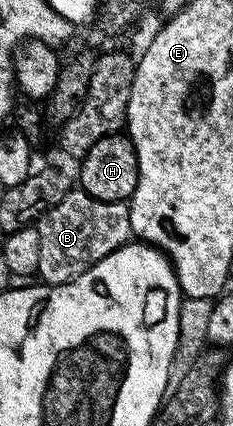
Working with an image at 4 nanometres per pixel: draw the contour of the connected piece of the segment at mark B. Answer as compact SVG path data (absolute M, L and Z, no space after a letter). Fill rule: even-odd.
M80 188L70 189L59 204L36 219L35 225L39 232L39 268L36 277L50 286L70 282L72 278L87 272L87 268L99 264L103 256L111 256L111 252L130 241L133 233L125 202L95 200L95 196Z

